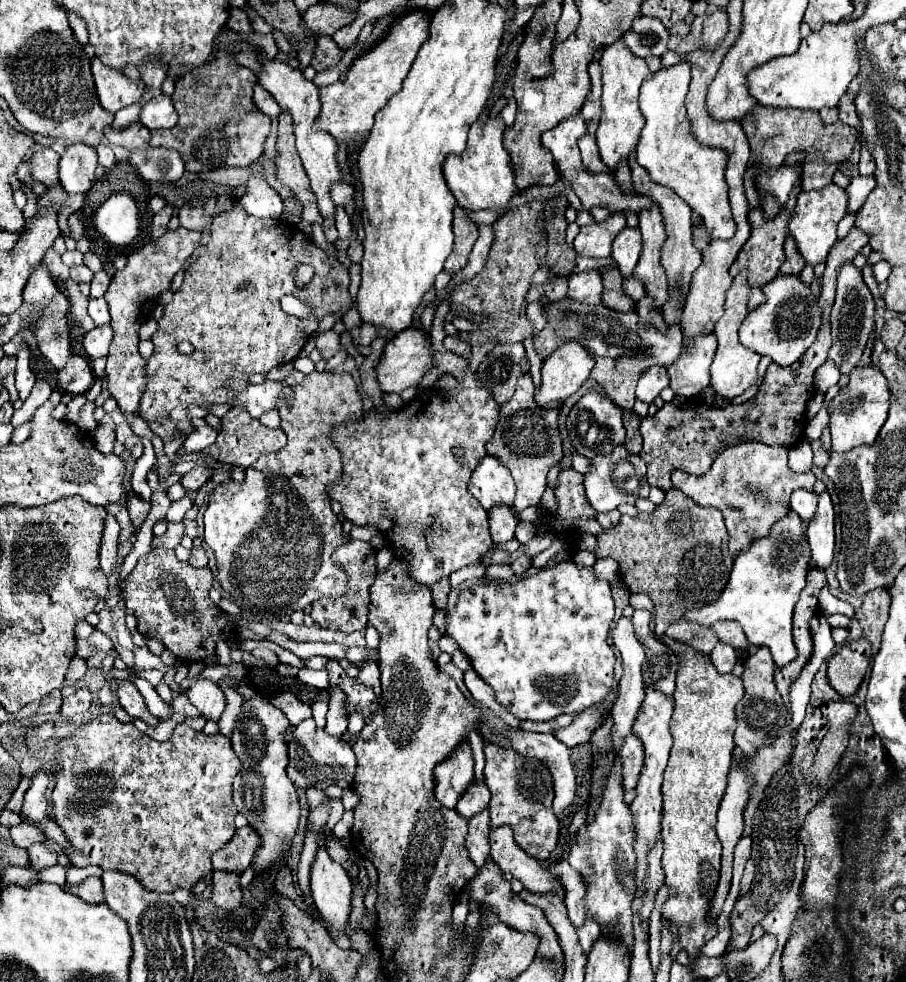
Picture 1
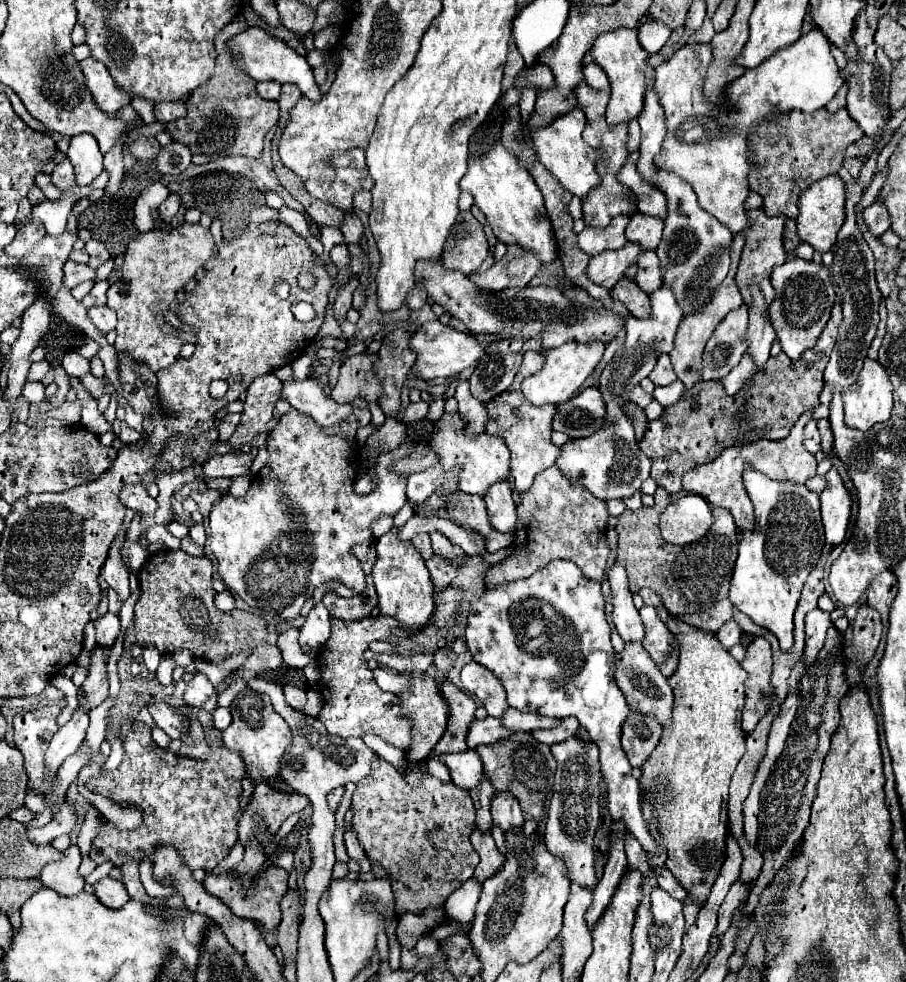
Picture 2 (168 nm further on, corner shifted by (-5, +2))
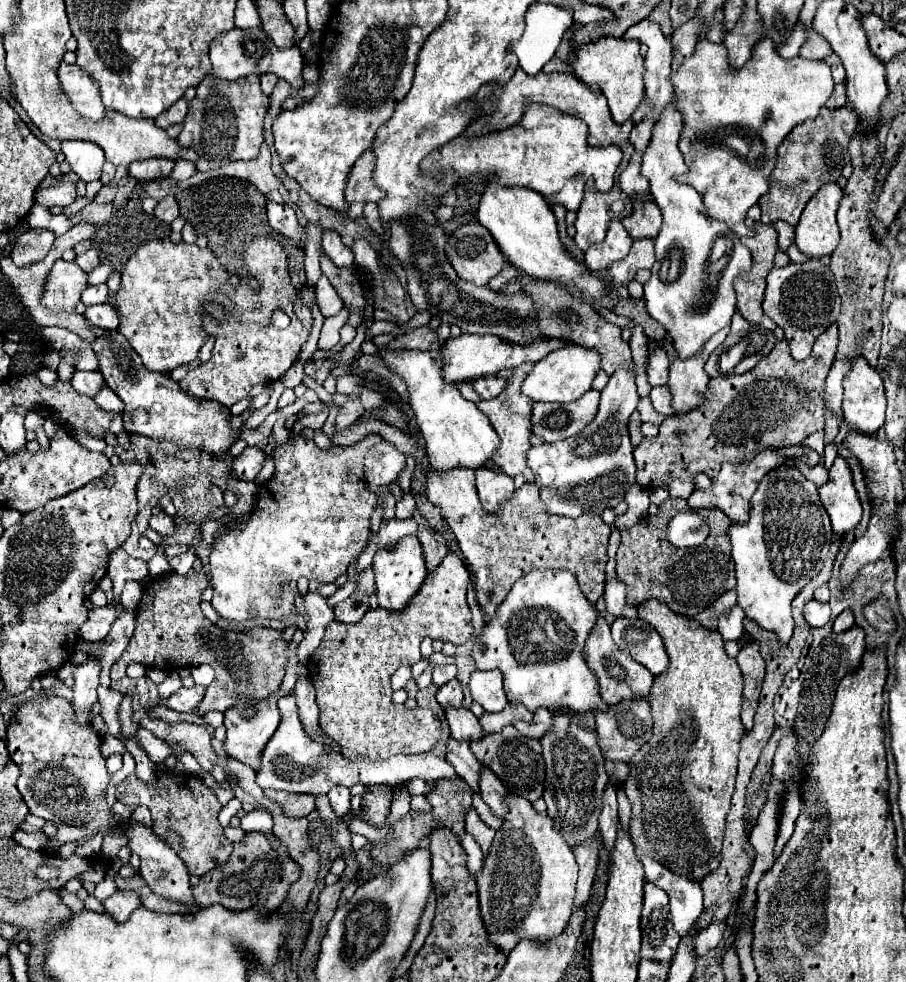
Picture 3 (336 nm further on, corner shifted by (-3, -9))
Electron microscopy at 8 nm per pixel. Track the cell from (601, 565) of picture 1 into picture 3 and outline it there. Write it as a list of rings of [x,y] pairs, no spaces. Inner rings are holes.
[[[616,577],[606,579],[604,601],[606,601],[606,609],[614,617],[622,617],[622,609],[626,607],[626,587],[624,587],[624,583],[620,583],[620,579],[616,579]]]

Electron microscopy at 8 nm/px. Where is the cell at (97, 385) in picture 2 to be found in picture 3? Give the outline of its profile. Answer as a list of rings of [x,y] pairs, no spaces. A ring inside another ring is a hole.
[[[102,387],[102,391],[94,397],[94,401],[98,407],[104,407],[106,411],[116,411],[116,413],[124,411],[124,403],[120,403],[120,397],[112,393],[110,387]]]

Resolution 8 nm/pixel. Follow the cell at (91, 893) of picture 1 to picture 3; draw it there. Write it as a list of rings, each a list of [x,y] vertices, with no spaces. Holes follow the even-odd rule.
[[[116,891],[112,897],[104,901],[106,913],[112,915],[116,921],[128,921],[132,911],[140,907],[140,895],[136,891]]]

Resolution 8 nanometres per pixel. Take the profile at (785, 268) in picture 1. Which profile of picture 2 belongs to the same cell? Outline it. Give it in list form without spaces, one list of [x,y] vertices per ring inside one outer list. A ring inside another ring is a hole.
[[[790,218],[784,228],[784,248],[788,256],[794,256],[794,250],[798,248],[798,244],[800,244],[800,236],[796,234],[796,222]]]

